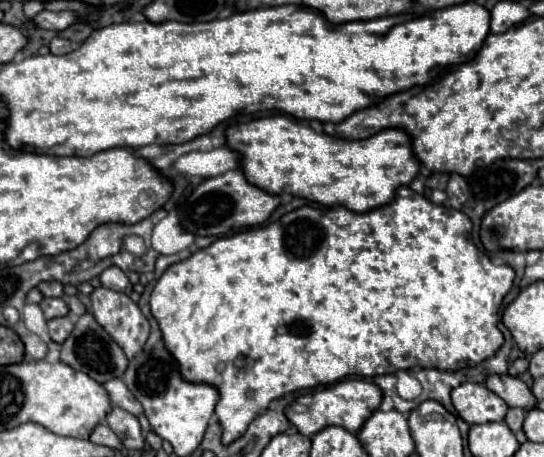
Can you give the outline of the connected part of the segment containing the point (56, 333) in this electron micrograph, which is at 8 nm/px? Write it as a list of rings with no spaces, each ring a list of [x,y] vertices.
[[[63,316],[63,318],[53,318],[53,320],[49,320],[49,322],[47,322],[47,328],[49,328],[51,340],[63,344],[63,342],[67,340],[67,336],[71,334],[73,324],[71,324],[71,320],[69,320],[67,316]]]

